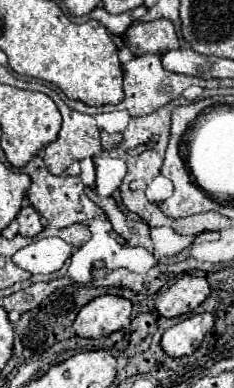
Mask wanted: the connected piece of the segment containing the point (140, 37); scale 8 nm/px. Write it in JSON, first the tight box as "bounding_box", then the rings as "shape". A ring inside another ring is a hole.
{"bounding_box":[125,19,179,55],"shape":[[[157,19],[149,23],[133,23],[125,31],[125,43],[133,51],[133,55],[145,55],[145,53],[161,55],[171,49],[179,49],[175,25],[167,19]]]}

